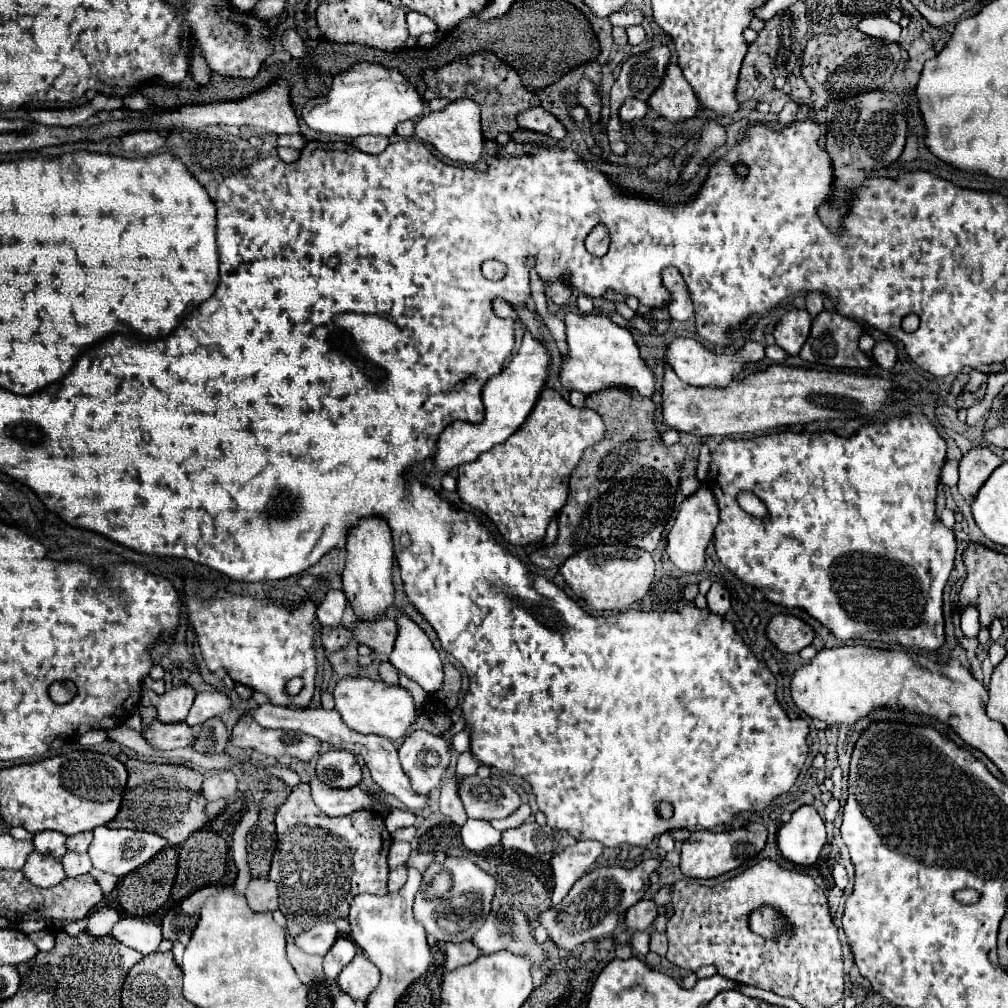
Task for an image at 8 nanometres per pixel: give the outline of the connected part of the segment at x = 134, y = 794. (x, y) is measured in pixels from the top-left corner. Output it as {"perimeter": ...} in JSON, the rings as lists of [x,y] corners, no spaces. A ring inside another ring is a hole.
{"perimeter":[[[118,754],[116,758],[128,770],[128,784],[124,788],[120,812],[114,820],[106,824],[108,828],[134,828],[154,832],[166,838],[170,846],[176,846],[208,822],[204,814],[206,800],[202,800],[200,794],[204,782],[204,776],[200,772],[176,764],[148,764],[134,758],[126,758],[124,754]]]}

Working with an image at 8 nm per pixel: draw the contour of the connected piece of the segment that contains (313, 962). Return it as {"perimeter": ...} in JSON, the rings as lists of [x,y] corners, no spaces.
{"perimeter":[[[294,942],[286,944],[288,960],[294,966],[298,978],[302,984],[312,984],[312,982],[322,982],[324,972],[322,972],[322,958],[320,956],[310,956],[302,952]]]}

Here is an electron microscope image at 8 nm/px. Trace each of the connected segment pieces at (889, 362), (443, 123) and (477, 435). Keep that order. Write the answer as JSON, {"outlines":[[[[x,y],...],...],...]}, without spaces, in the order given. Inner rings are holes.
{"outlines":[[[[882,340],[872,348],[872,358],[878,366],[890,370],[896,364],[896,348],[888,340]]],[[[470,98],[454,100],[444,110],[430,112],[430,114],[422,116],[416,122],[414,132],[420,140],[430,142],[442,156],[446,156],[454,162],[474,164],[482,156],[484,138],[482,138],[482,130],[480,130],[480,112],[478,112],[478,104],[474,104],[474,100],[470,100]]],[[[522,323],[522,325],[525,327],[525,335],[522,340],[522,346],[520,346],[520,350],[518,350],[518,354],[516,354],[516,356],[514,356],[514,358],[512,358],[512,362],[510,362],[510,364],[508,364],[508,368],[504,368],[504,372],[500,372],[500,374],[498,374],[498,376],[492,376],[492,378],[490,378],[490,382],[486,382],[486,386],[484,386],[484,390],[482,390],[482,400],[484,400],[484,422],[482,422],[482,424],[452,424],[452,426],[450,426],[450,428],[446,428],[446,432],[442,432],[442,436],[440,436],[440,440],[438,440],[438,452],[436,452],[436,456],[434,456],[434,460],[436,460],[436,466],[438,466],[438,468],[440,468],[440,470],[444,470],[444,472],[446,472],[446,470],[452,470],[452,468],[454,468],[454,466],[460,466],[460,464],[466,464],[466,462],[474,462],[474,460],[476,460],[476,458],[478,458],[478,456],[480,456],[480,454],[482,454],[482,452],[488,452],[488,450],[490,450],[490,448],[492,448],[492,446],[496,446],[496,444],[502,444],[502,442],[504,442],[504,440],[506,440],[506,438],[508,438],[508,436],[512,436],[512,434],[514,434],[514,432],[516,432],[516,430],[518,430],[518,428],[520,428],[520,426],[522,426],[522,424],[524,424],[524,420],[526,420],[526,418],[528,418],[528,414],[530,414],[530,412],[532,412],[532,408],[534,408],[534,404],[536,404],[536,400],[538,400],[538,396],[540,396],[540,392],[542,392],[542,390],[544,390],[544,386],[546,386],[546,380],[548,380],[548,376],[550,376],[550,360],[552,360],[552,356],[550,356],[550,352],[548,352],[548,348],[546,348],[546,346],[544,346],[544,344],[540,344],[540,342],[538,342],[538,340],[534,340],[534,338],[532,338],[532,336],[530,336],[530,332],[526,329],[526,326],[523,323]]]]}

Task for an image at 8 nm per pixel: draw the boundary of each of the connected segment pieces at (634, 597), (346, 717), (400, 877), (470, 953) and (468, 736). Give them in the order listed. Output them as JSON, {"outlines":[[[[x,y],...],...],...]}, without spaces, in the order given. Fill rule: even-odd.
{"outlines":[[[[594,546],[570,556],[560,568],[572,592],[596,612],[624,612],[638,602],[654,580],[654,562],[646,550],[634,546]]],[[[342,678],[334,688],[334,700],[342,720],[362,734],[370,732],[390,740],[402,740],[412,732],[412,726],[418,720],[418,706],[414,704],[412,694],[402,686],[388,686],[368,678]]],[[[406,866],[396,868],[390,872],[388,876],[388,892],[398,892],[406,882]]],[[[462,942],[462,944],[444,944],[444,954],[446,970],[456,970],[464,964],[474,962],[480,956],[480,950],[472,942]]],[[[462,730],[462,732],[458,732],[454,738],[452,738],[452,742],[450,742],[450,746],[454,748],[454,750],[458,750],[458,752],[466,752],[466,750],[470,750],[470,742],[472,742],[472,730]]]]}

